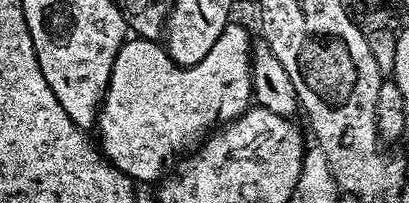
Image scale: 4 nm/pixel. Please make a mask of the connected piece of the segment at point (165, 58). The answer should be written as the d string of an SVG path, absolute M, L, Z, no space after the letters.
M232 20L222 32L222 36L218 36L218 44L214 44L214 48L210 48L210 52L206 52L206 56L202 56L198 64L179 66L159 41L139 36L129 37L114 60L108 90L104 93L103 104L100 105L98 146L104 157L114 168L130 176L137 184L159 183L165 177L164 169L167 168L168 162L195 151L217 127L235 122L253 105L253 45L254 38L248 35L247 28Z

